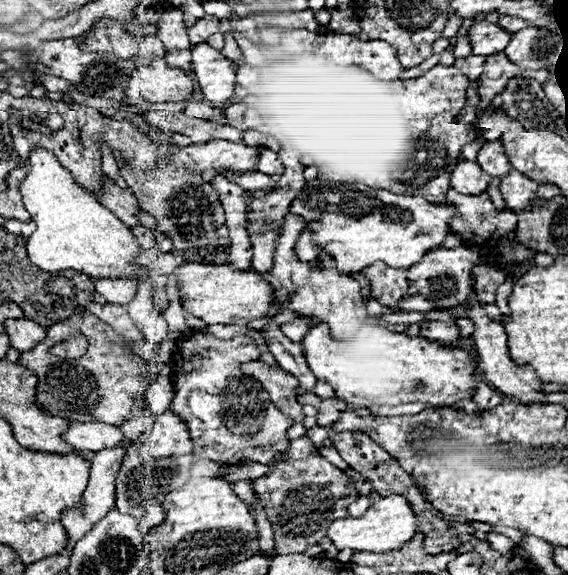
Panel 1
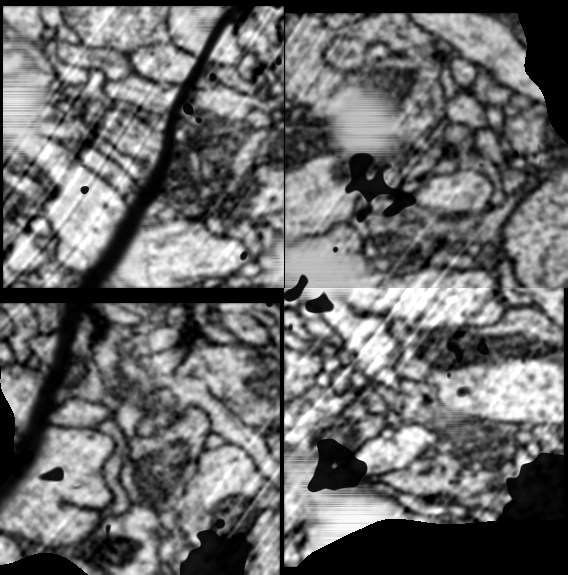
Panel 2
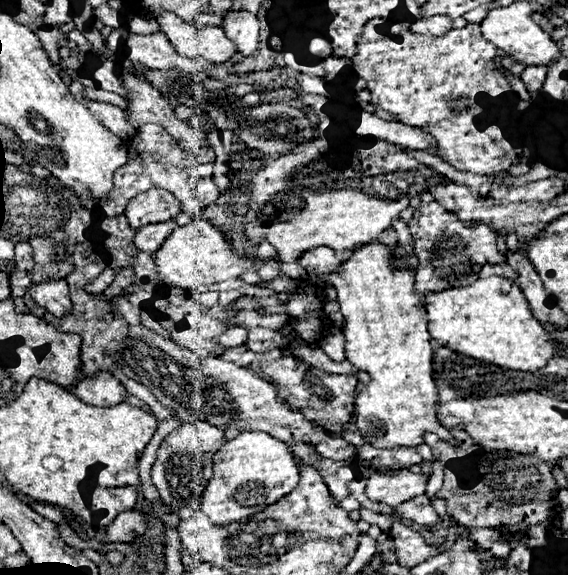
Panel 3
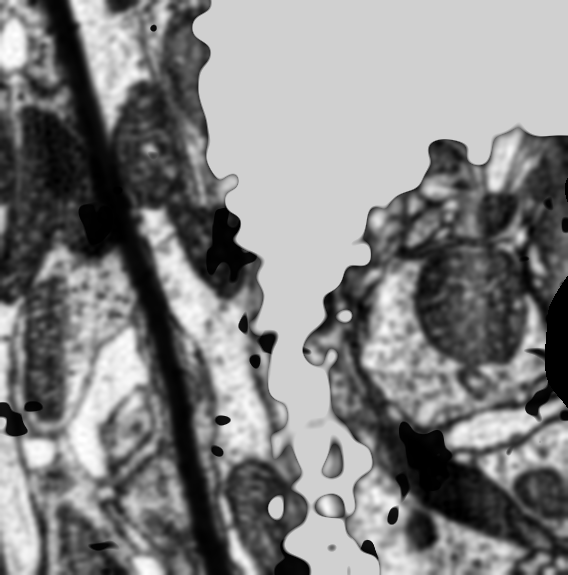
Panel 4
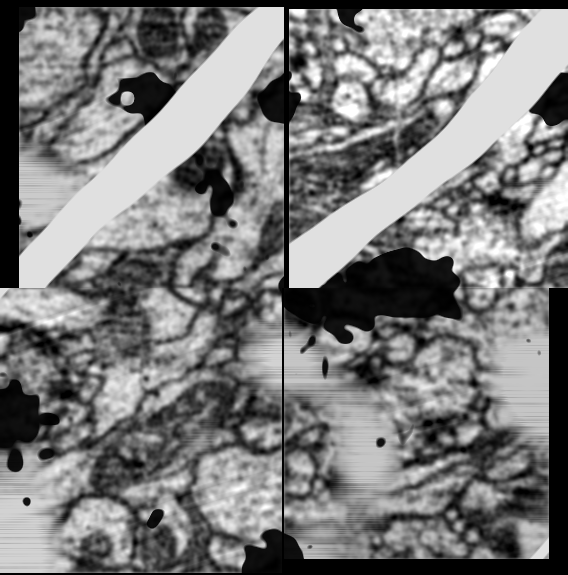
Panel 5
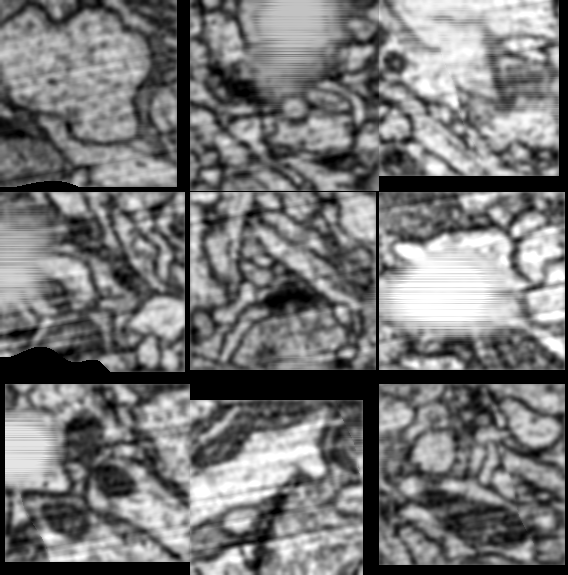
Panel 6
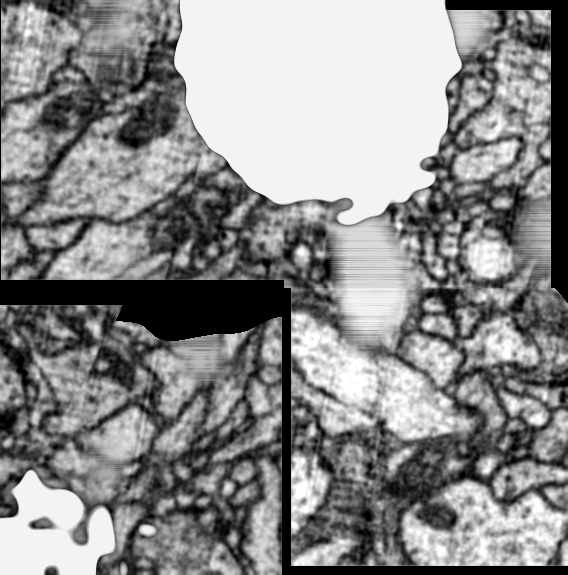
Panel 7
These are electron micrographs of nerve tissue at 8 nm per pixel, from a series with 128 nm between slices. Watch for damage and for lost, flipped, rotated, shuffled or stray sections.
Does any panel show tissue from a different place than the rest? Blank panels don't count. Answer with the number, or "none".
4

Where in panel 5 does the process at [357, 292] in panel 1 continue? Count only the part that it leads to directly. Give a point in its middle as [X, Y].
[260, 216]

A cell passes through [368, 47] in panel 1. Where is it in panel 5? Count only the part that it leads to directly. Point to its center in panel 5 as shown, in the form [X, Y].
[521, 318]

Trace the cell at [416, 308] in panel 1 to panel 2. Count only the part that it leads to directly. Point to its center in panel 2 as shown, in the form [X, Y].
[485, 229]

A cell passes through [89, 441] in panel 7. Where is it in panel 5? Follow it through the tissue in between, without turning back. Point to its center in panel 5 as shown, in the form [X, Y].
[388, 93]

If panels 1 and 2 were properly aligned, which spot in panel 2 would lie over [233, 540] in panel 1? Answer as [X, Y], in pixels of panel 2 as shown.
[262, 503]

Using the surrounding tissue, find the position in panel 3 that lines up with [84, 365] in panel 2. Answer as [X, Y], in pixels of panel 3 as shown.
[132, 344]

